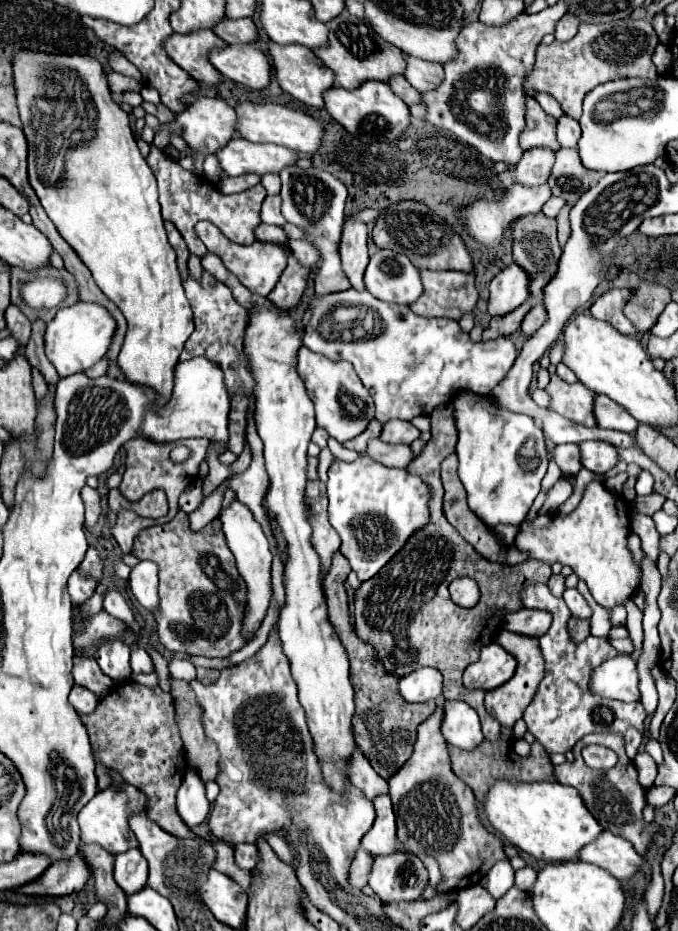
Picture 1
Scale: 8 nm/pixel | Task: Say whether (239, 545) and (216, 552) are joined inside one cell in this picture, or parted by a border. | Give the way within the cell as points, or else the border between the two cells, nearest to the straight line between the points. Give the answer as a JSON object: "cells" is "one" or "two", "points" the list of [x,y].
{"cells":"two","points":[[218,518],[223,525],[228,549],[235,559],[240,577],[244,580],[247,600]]}

